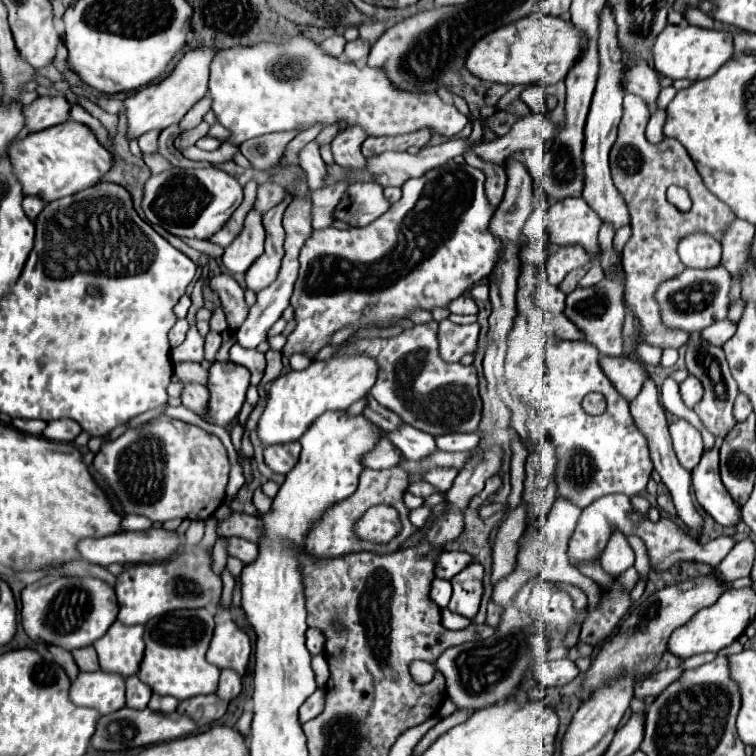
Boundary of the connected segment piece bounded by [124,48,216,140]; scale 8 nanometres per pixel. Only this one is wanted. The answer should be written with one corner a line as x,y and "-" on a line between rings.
212,48
190,50
182,56
182,60
176,64
174,72
166,80
144,86
132,92
130,96
126,96
124,108
126,108
126,120
128,120
128,132
126,132
128,140
138,140
142,134
150,130
164,130
172,124
178,124
182,116
208,92
208,72
210,72
208,66
214,54
216,50

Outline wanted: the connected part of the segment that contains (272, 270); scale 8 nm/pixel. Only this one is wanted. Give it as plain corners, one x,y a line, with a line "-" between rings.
288,192
284,202
268,210
262,218
262,224
266,230
266,250
248,268
248,274
246,274
246,286
252,292
260,292
266,286
270,286
276,280
276,274
280,272
282,258
284,258
284,236
286,236
284,226
282,226
282,214
288,208
290,200
292,200
292,194

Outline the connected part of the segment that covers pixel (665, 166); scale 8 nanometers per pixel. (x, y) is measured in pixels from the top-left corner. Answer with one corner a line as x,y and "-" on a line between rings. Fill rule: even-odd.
628,92
624,96
624,116
618,126
618,138
610,150
612,180
614,180
616,190
620,190
620,194
624,194
624,202
628,202
628,210
632,216
632,224
630,224
632,238
626,242
626,246
622,250
624,252
624,270
626,270
626,302
632,306
632,312
640,318
640,324
644,328
644,342
652,344
652,346
660,346
660,348
676,348
678,350
680,346
684,346
688,342
688,332
666,330
660,324
660,312
658,312
658,304
654,300
654,292
664,280
680,274
680,272
674,272
674,254
676,254
676,246
682,238
686,238
688,234
694,234
694,232
706,232
706,234
714,236
716,240
720,240
720,234
724,234
724,226
728,222
734,222
736,214
732,214
732,210
724,202
720,202
712,192
708,192
700,174
696,172
692,158
688,156
688,152
684,150
684,146
680,142
676,142
672,138
664,138
660,144
654,146
646,140
644,128
646,128
648,118
650,118
648,106
644,106
644,102
640,102
640,98
636,98
636,94
-
672,184
690,192
690,198
694,200
690,212
680,212
674,204
668,202
666,190

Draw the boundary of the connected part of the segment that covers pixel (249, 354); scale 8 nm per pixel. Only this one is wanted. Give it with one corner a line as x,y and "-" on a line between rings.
236,343
230,348
230,360
234,364
240,364
240,366
246,366
252,374
252,384
260,384
262,376
264,376
264,370
266,370
266,358
262,352
258,350
248,350
248,348
242,348
240,344

